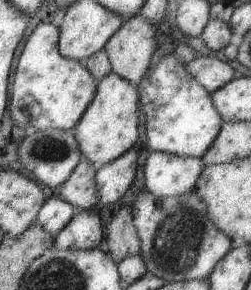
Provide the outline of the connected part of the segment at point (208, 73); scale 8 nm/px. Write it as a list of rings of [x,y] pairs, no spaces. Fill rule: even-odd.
[[[197,55],[185,65],[185,71],[210,94],[233,80],[233,69],[213,56]]]

